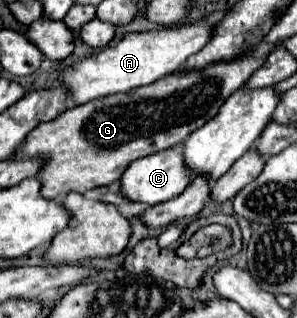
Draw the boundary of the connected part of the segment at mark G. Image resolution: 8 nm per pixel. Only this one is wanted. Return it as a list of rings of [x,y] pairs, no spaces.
[[[262,40],[254,52],[244,58],[218,62],[200,72],[174,72],[148,86],[130,90],[128,94],[104,96],[66,108],[58,118],[30,132],[20,158],[36,158],[40,154],[46,158],[38,180],[42,180],[42,196],[50,200],[64,198],[68,192],[84,194],[98,186],[110,186],[124,174],[130,162],[178,146],[188,134],[204,126],[204,122],[218,114],[222,102],[242,88],[254,70],[262,66],[268,52],[274,48],[274,44]]]

